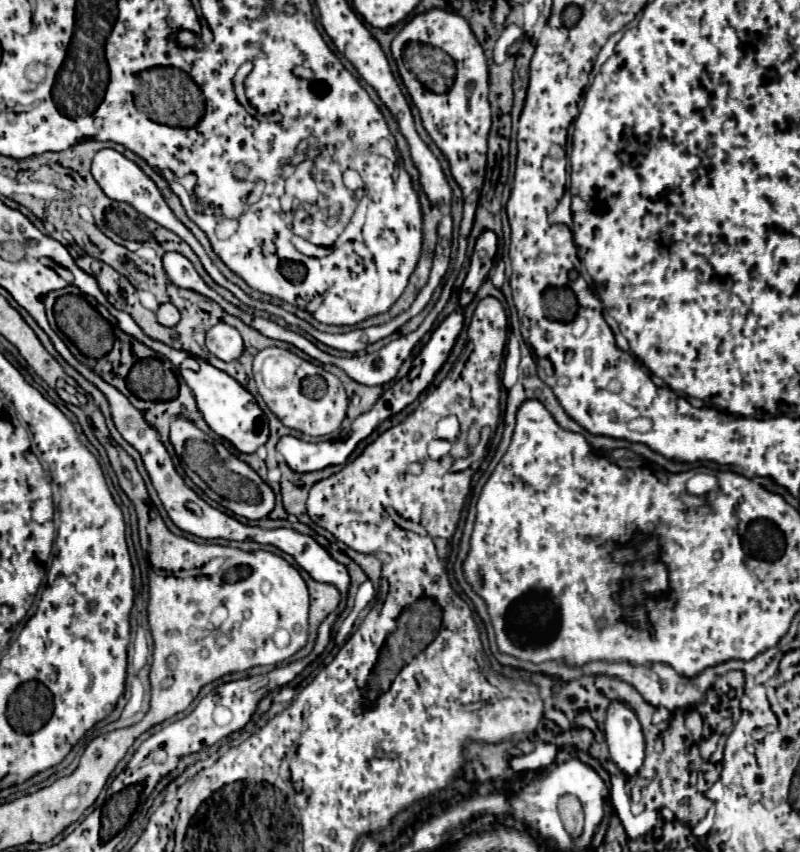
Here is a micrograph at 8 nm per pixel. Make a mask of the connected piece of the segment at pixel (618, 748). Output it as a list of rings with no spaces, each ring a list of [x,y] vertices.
[[[610,703],[604,735],[610,749],[610,759],[626,775],[636,775],[644,763],[644,735],[640,721],[628,703]]]

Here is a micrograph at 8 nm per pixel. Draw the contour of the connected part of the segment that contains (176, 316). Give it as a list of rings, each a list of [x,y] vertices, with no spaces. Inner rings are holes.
[[[172,303],[160,305],[160,309],[158,309],[156,315],[158,315],[158,321],[162,325],[166,325],[166,327],[174,327],[180,321],[180,313],[178,313],[178,309]]]

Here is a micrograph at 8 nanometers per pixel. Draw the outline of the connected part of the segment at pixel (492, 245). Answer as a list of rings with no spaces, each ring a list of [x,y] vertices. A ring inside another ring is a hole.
[[[484,231],[478,237],[472,259],[470,259],[472,261],[470,271],[468,271],[466,281],[462,285],[462,291],[460,291],[460,307],[466,307],[474,299],[480,285],[484,283],[484,279],[486,279],[490,267],[492,267],[494,255],[496,255],[496,247],[498,247],[498,241],[496,241],[494,231]]]

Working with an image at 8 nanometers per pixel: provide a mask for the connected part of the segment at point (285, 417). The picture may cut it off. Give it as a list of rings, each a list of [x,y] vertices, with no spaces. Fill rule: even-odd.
[[[262,349],[254,357],[254,379],[266,405],[280,421],[286,421],[286,427],[321,437],[338,430],[346,416],[349,399],[342,381],[288,349]]]

